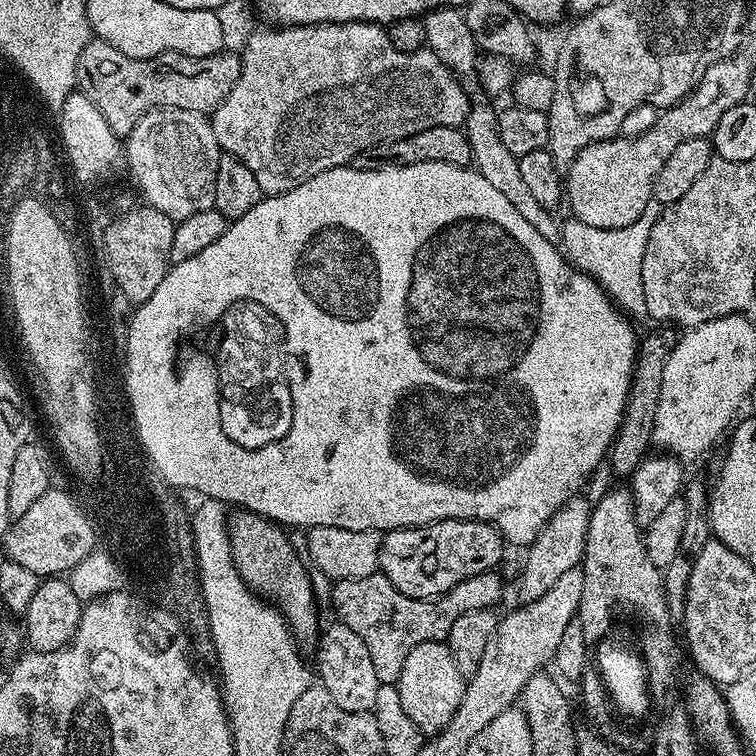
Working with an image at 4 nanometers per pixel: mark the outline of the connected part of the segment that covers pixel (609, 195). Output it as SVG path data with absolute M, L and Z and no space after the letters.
M740 58L720 60L710 66L691 94L679 104L661 111L660 121L637 140L599 140L583 148L566 172L566 204L572 207L571 215L595 228L621 228L638 222L638 218L649 211L648 203L653 203L652 187L666 158L670 158L682 142L711 137L718 126L718 118L749 99L752 64L736 59Z

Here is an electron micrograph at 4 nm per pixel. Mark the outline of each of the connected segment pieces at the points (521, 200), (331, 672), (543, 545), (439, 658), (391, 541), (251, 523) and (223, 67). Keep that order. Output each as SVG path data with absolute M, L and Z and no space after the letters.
M473 103L468 110L466 135L470 142L472 164L475 171L479 172L482 178L486 178L486 182L490 182L490 186L494 186L494 190L499 190L510 201L510 206L514 206L514 210L518 210L518 214L522 214L522 218L526 218L526 222L530 222L530 226L534 226L534 230L538 230L538 234L542 234L542 238L551 242L559 241L560 224L558 220L552 217L555 215L549 209L543 208L530 195L530 190L522 178L519 159L510 154L506 150L506 146L502 146L497 109L492 109L488 104Z
M333 622L327 628L328 625L319 633L318 643L315 645L317 648L314 668L318 673L319 683L330 694L330 698L334 698L338 706L342 706L342 710L372 712L376 707L380 683L362 638L358 638L358 634L350 630L350 626L339 622Z
M577 494L571 500L567 500L556 513L544 525L540 532L527 545L528 557L524 560L524 569L520 572L520 596L521 601L527 602L542 598L562 574L566 574L571 568L580 568L584 559L584 539L588 533L588 523L592 513L590 500L584 494Z
M439 640L422 642L422 646L414 646L414 650L410 650L410 655L402 666L400 679L395 685L402 702L402 710L410 714L410 722L414 722L414 726L418 726L425 737L431 738L454 718L462 702L465 683L466 677L460 673L458 666L454 666L454 658L447 643Z
M437 520L434 524L393 528L385 531L380 541L379 571L402 594L419 600L430 600L451 592L454 586L458 586L458 582L499 569L504 548L506 541L500 531L494 524L485 524L483 520Z
M236 510L233 513L228 516L230 554L242 582L257 596L267 598L275 605L297 641L315 641L322 628L322 623L316 617L318 597L312 588L309 569L302 556L300 561L299 554L292 549L292 544L284 533L287 531L278 526L276 521L267 520L256 512Z
M89 40L82 50L76 82L110 125L110 130L126 138L134 130L140 117L157 108L177 108L211 114L234 90L240 77L240 56L222 50L206 58L190 58L181 52L163 52L154 58L130 58L105 40Z

